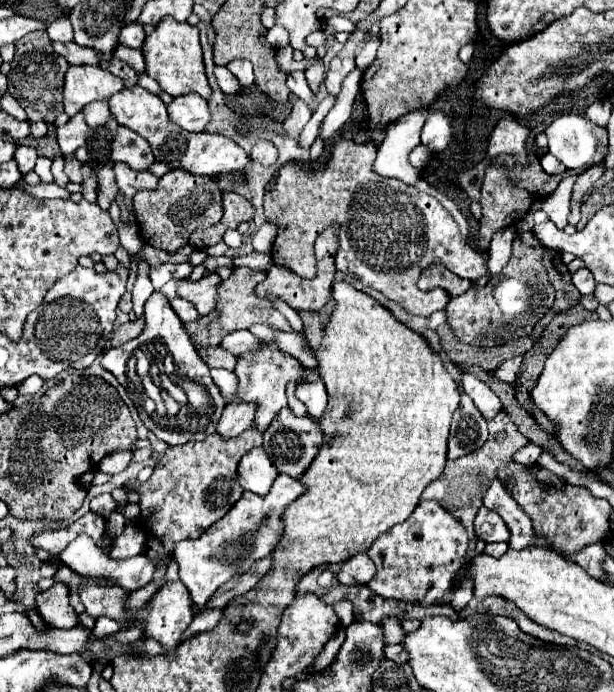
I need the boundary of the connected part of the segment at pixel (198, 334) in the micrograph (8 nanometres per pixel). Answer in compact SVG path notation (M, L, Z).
M239 267L231 273L231 277L227 281L221 283L219 287L219 295L217 295L217 307L213 313L201 317L199 321L195 323L185 323L185 329L189 333L189 337L193 337L195 343L199 345L219 345L221 339L231 333L231 331L237 331L237 329L249 329L251 325L255 323L263 323L263 325L269 325L269 327L275 327L279 331L291 331L291 325L289 321L267 301L261 301L257 295L255 295L255 285L257 285L257 273L263 273L263 271L253 271L253 269L245 269L245 267Z

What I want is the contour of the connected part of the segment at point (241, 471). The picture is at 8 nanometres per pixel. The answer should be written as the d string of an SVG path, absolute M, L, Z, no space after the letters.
M255 447L241 457L237 469L237 481L245 491L265 495L269 493L275 477L277 477L277 469L273 461L267 457L267 453L263 451L263 447Z

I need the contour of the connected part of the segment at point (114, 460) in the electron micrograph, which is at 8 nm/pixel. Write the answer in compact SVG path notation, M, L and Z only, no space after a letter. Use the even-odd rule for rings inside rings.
M117 451L117 453L107 455L107 457L99 463L99 467L97 467L97 469L99 469L99 471L103 471L103 473L117 475L117 473L121 473L123 469L127 469L131 461L133 461L133 455L119 455L119 451Z

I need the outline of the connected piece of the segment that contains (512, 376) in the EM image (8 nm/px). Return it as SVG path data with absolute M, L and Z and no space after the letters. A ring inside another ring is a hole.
M523 355L505 361L505 363L495 371L495 377L501 379L501 381L505 381L505 383L513 383L513 381L517 379L517 373L519 373L521 363L523 363Z

